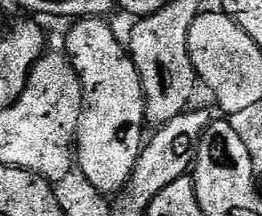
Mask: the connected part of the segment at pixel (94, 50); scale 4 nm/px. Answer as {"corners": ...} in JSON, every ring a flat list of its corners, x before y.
{"corners":[[79,19,72,24,73,27,65,35,64,54,69,56,75,73,81,82,81,116,77,126,77,138,75,140,75,163,99,189,102,195,113,197,124,189,125,183,135,169,136,161,140,157,143,146,143,137,147,120,145,118,145,94,141,88,141,78,133,64,133,58,129,55,126,44,117,40,117,35,108,27,105,19]]}

